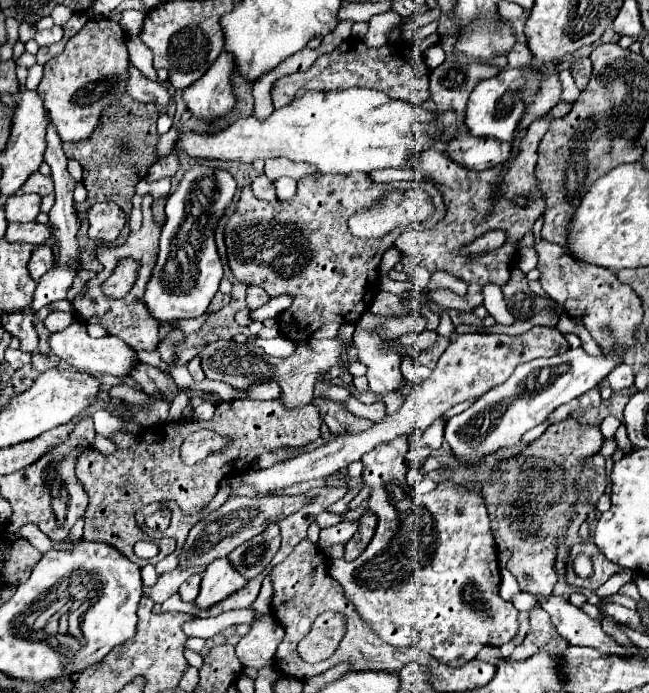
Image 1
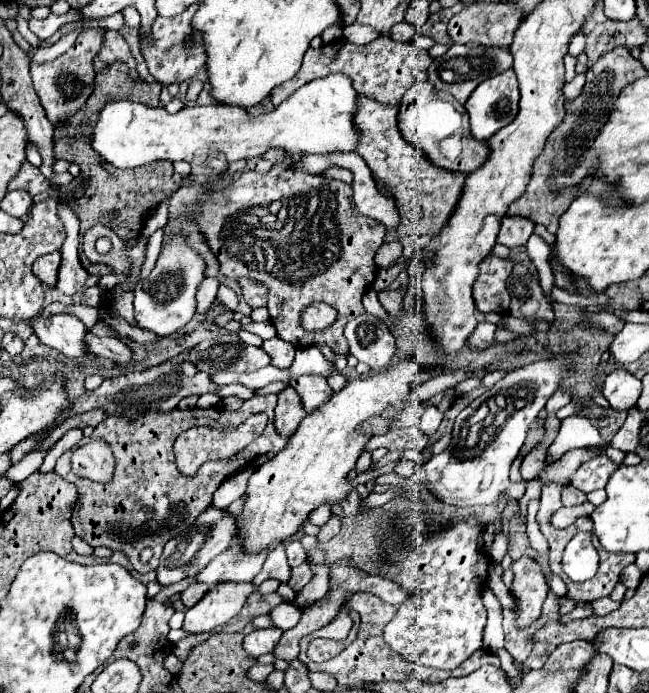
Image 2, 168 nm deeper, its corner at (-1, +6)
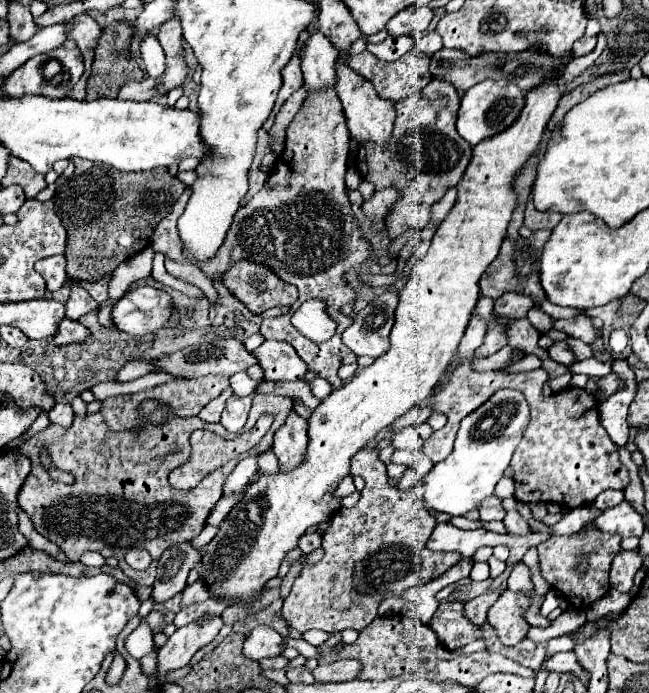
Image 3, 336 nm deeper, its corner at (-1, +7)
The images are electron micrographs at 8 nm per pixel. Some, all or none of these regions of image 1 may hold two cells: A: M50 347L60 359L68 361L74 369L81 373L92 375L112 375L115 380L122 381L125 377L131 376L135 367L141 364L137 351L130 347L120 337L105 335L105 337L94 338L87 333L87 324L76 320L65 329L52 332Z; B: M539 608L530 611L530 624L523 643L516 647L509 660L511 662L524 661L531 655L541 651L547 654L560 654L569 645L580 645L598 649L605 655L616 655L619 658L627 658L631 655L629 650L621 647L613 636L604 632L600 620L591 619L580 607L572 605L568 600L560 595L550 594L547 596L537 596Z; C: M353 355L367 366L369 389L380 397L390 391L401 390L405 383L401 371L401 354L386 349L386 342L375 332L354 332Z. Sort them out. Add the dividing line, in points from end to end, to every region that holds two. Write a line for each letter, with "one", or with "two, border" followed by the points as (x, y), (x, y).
A: one
B: two, border (539, 608), (543, 608), (549, 614), (555, 630), (569, 644)
C: one

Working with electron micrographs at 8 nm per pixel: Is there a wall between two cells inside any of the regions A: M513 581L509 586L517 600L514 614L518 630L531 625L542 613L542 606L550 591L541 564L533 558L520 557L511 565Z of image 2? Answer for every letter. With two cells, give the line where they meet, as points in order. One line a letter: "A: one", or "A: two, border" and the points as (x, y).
A: one

